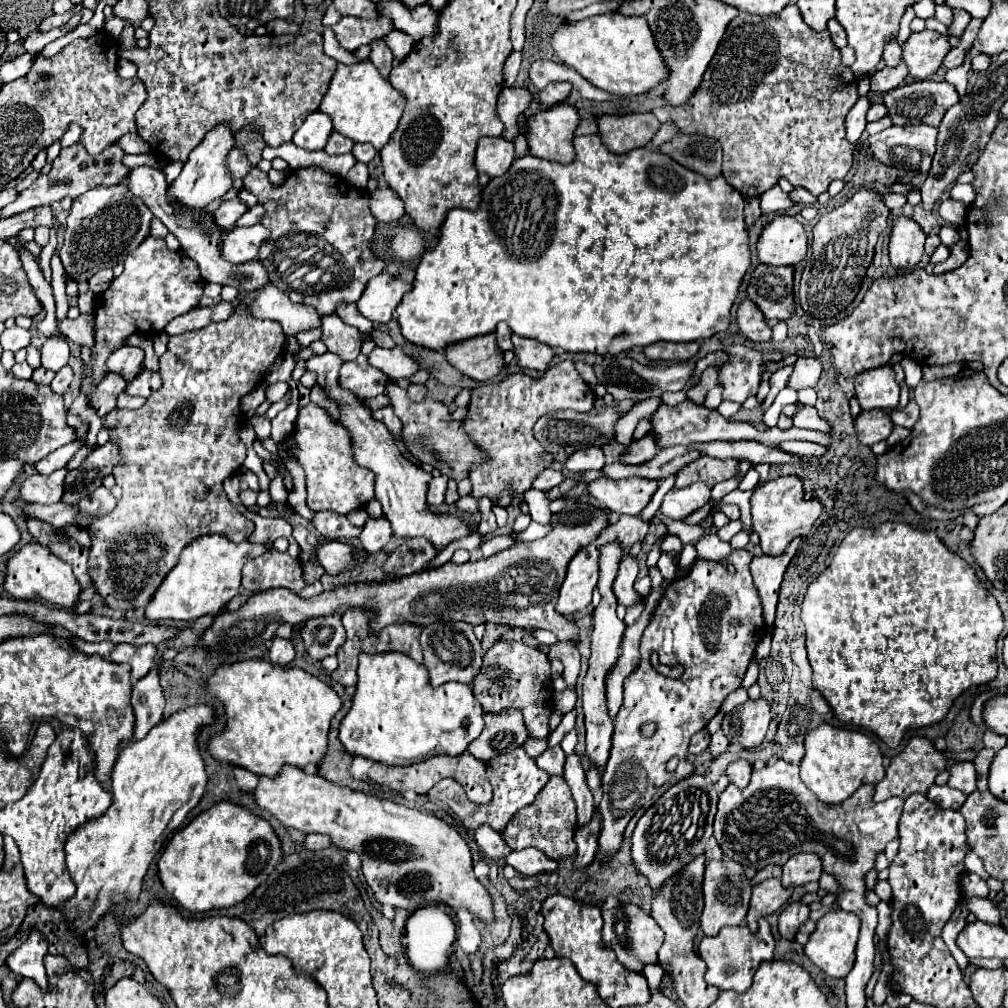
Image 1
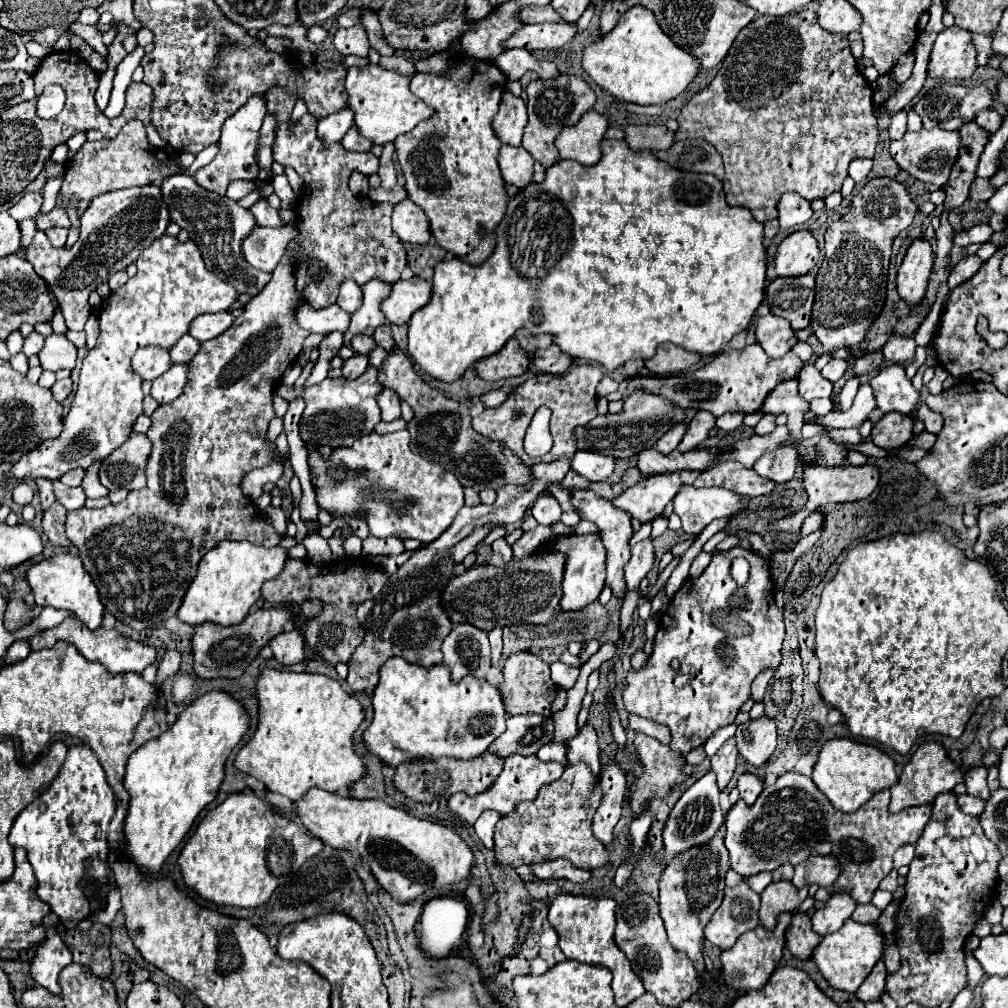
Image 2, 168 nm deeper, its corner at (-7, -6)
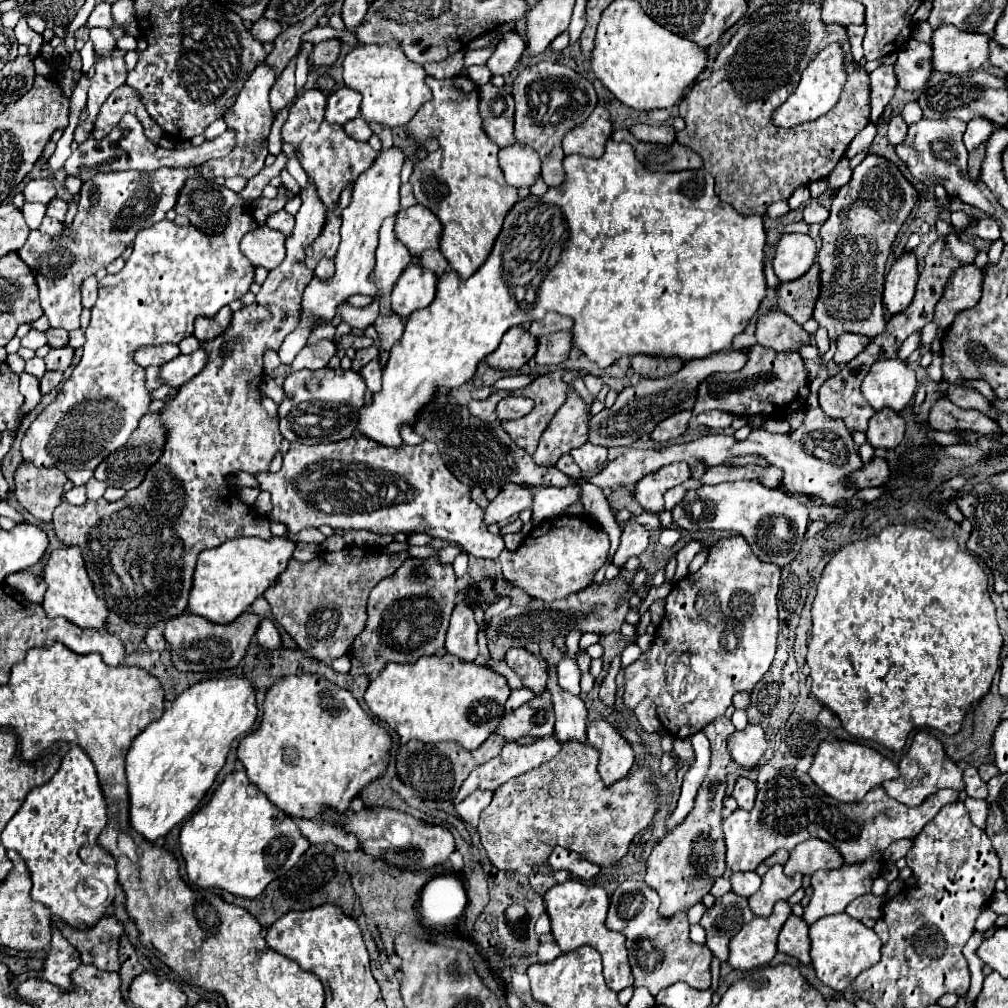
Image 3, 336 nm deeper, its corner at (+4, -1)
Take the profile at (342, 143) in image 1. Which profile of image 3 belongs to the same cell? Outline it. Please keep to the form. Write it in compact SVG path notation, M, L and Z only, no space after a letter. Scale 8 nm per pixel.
M357 116L357 118L353 118L353 120L349 120L345 126L345 132L347 132L347 136L349 138L353 138L353 140L359 140L359 142L367 142L369 138L371 138L371 128L369 128L369 124L367 122L363 122L363 118L361 116Z

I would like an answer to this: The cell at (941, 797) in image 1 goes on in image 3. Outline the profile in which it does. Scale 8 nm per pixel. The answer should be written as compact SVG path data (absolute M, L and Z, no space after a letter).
M967 798L965 800L965 808L971 814L971 820L977 828L985 830L987 826L987 812L989 812L989 804L985 800L975 800L975 798Z

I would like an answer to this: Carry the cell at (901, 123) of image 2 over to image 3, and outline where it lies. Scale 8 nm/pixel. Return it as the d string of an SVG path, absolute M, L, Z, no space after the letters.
M893 116L891 122L889 122L889 132L887 132L887 138L891 144L901 144L905 138L907 138L907 124L903 122L901 116Z

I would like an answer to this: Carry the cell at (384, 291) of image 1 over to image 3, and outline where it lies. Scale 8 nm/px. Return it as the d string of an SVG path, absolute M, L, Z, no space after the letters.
M411 264L399 276L393 292L391 292L391 306L393 312L399 316L409 316L415 310L429 306L437 292L437 274Z

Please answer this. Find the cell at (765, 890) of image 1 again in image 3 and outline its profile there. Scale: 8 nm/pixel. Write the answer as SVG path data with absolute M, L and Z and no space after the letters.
M781 864L771 866L763 876L761 888L753 896L749 896L749 908L755 916L769 916L773 912L775 902L787 900L793 892L801 888L801 878L801 874L785 876Z

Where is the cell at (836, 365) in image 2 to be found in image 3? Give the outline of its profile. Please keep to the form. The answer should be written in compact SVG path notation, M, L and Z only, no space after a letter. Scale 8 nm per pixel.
M845 332L845 334L841 334L839 336L839 346L837 346L837 352L835 352L835 362L843 362L843 364L847 364L847 362L851 362L851 358L855 358L857 354L861 354L867 346L869 346L869 338L867 336L863 336L863 334L849 334L849 332Z

